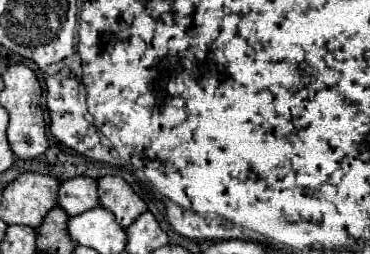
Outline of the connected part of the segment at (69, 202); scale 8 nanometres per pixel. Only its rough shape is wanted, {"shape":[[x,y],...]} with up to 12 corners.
{"shape":[[64,180],[58,206],[78,216],[98,206],[96,180]]}

